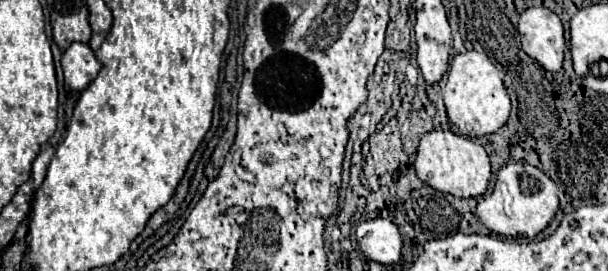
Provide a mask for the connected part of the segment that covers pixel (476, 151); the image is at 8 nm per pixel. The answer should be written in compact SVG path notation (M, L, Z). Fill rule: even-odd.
M450 130L428 132L420 138L416 150L416 174L418 178L438 192L452 194L458 198L478 198L486 192L490 182L490 160L482 144L470 138L462 138Z

